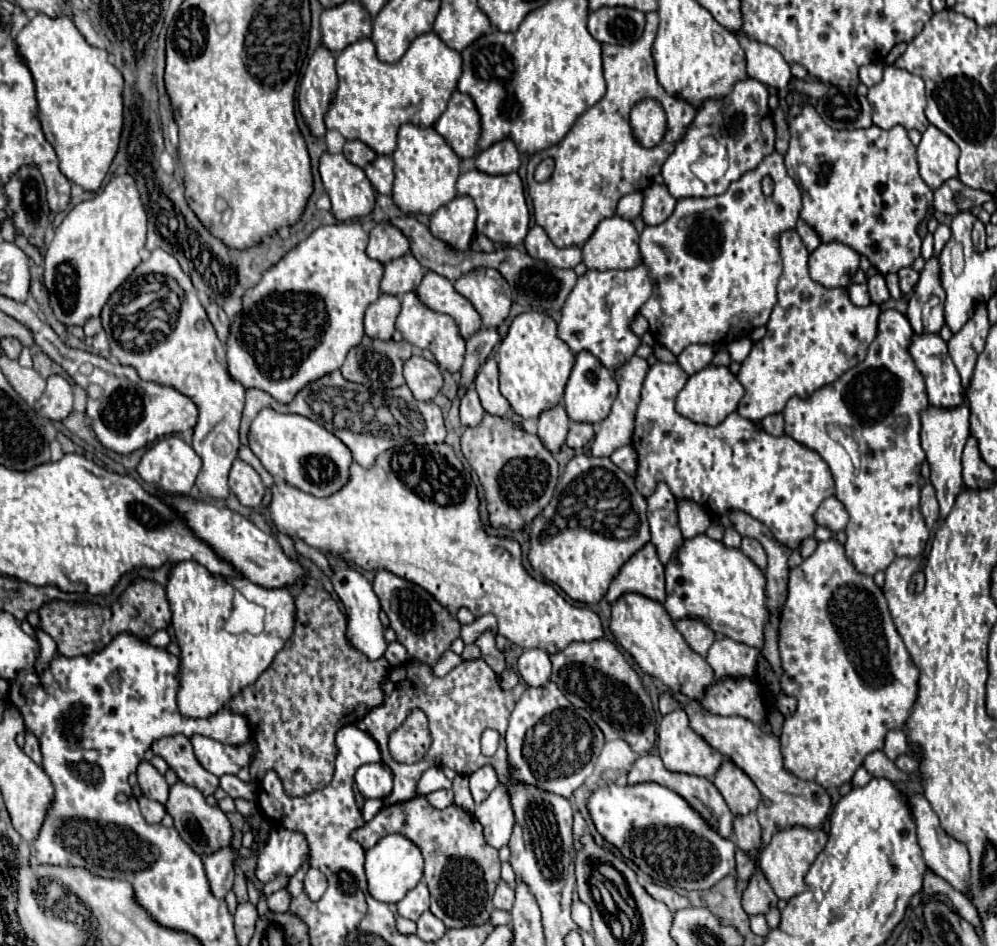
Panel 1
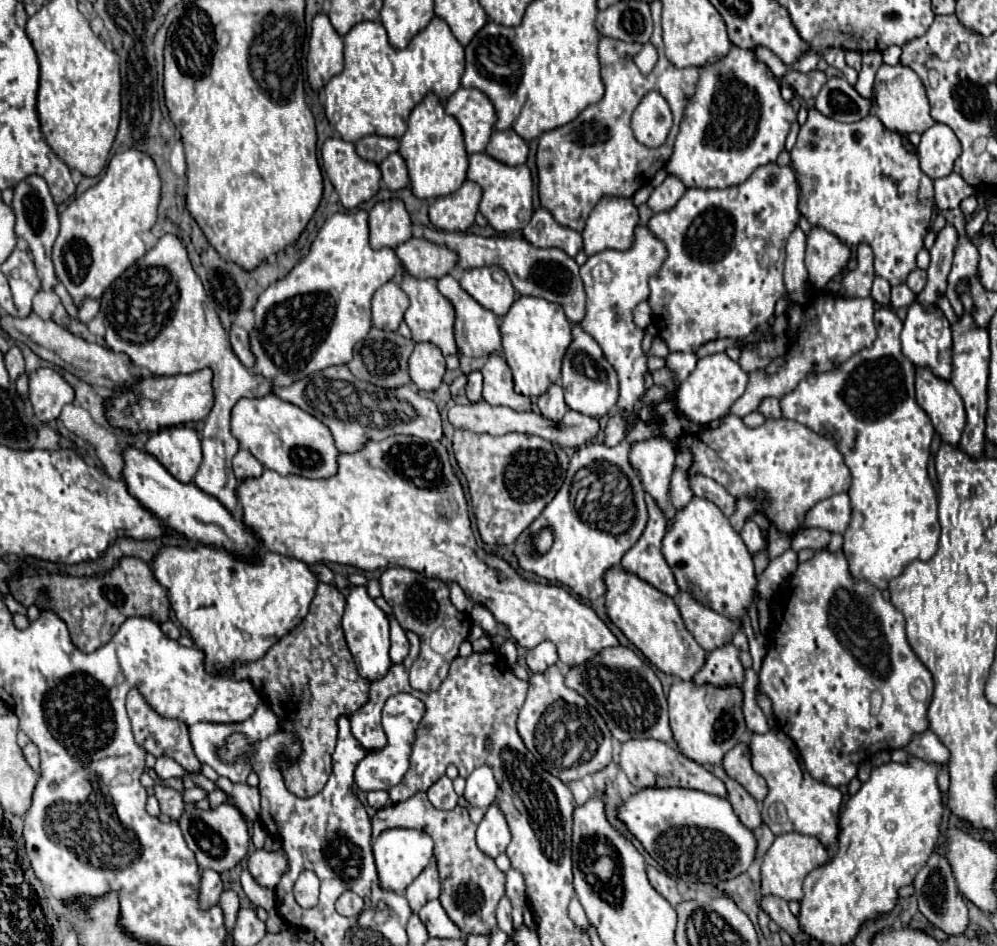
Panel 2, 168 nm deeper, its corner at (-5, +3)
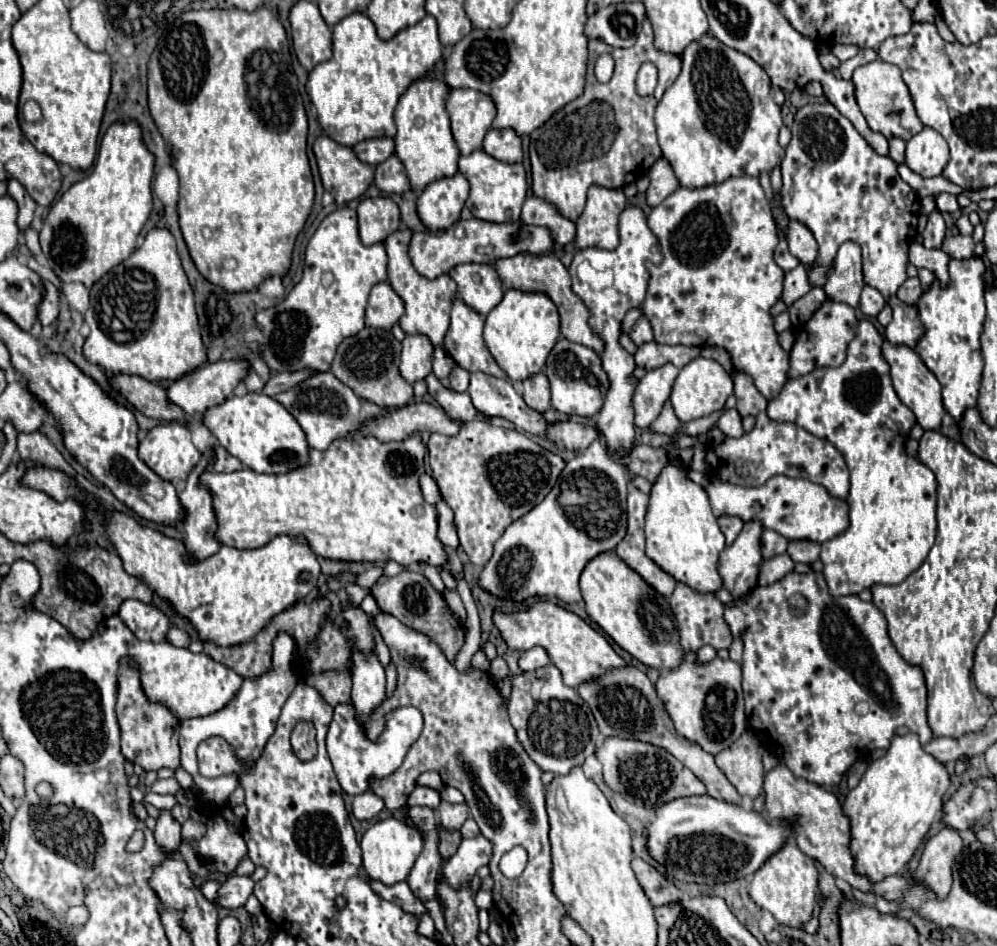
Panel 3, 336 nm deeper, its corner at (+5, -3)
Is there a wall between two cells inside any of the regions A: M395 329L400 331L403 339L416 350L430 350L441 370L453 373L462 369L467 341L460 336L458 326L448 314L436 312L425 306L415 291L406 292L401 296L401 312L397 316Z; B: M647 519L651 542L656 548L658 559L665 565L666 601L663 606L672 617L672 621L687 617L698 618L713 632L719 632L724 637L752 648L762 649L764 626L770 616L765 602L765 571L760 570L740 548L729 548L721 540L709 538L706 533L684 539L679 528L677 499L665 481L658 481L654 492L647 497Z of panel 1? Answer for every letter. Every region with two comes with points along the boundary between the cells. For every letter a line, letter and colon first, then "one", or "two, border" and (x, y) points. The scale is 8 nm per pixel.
A: one
B: two, border (684, 539), (673, 552), (665, 564)

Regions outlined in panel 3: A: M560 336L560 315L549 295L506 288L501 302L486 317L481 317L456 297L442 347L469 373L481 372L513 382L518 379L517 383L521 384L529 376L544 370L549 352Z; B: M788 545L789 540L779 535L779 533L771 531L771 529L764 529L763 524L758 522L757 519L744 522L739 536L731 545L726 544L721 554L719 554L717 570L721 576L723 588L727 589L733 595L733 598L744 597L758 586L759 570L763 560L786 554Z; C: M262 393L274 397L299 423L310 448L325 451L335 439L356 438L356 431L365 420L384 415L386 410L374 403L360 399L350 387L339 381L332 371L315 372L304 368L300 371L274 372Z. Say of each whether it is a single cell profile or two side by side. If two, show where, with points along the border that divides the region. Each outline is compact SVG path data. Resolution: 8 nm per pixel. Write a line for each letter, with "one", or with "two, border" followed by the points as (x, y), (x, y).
A: two, border (483, 317), (482, 336), (486, 347), (508, 379)
B: two, border (764, 529), (761, 533), (760, 542), (761, 554), (765, 558)
C: two, border (316, 374), (310, 375), (294, 386), (273, 396)

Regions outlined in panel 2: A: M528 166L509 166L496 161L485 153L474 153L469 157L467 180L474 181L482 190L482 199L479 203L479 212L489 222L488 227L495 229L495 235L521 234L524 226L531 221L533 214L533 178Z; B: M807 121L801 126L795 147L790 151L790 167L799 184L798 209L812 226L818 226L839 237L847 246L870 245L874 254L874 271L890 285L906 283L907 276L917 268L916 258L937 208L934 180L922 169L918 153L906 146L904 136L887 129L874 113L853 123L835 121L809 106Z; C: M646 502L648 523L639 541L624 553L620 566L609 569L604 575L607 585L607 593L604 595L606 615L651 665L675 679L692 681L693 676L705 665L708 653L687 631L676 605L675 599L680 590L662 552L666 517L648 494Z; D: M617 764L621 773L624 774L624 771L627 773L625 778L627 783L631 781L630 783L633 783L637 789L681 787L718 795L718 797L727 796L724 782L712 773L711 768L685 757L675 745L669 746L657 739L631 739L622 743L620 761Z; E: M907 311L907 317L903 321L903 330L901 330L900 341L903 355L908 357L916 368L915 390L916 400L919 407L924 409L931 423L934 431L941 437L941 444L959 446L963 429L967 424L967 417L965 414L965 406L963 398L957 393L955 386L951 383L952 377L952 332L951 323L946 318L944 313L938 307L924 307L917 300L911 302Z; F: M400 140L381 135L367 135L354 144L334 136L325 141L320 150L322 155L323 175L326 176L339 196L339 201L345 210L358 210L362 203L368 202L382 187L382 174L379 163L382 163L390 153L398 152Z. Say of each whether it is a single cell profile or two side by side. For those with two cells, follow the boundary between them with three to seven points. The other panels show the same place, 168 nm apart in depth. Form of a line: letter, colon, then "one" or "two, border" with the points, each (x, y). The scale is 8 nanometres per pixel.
A: one
B: one
C: two, border (619, 566), (647, 582), (674, 599)
D: one
E: two, border (917, 367), (919, 365), (925, 366), (936, 376), (950, 380)
F: two, border (354, 143), (354, 149), (360, 156), (377, 165)

